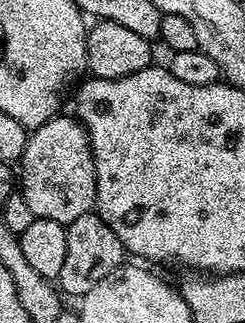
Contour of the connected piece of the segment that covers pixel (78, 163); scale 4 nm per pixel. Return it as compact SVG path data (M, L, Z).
M58 113L43 125L32 128L19 160L19 194L27 201L35 219L68 225L75 217L83 217L94 210L97 182L89 134L80 119L65 114Z

